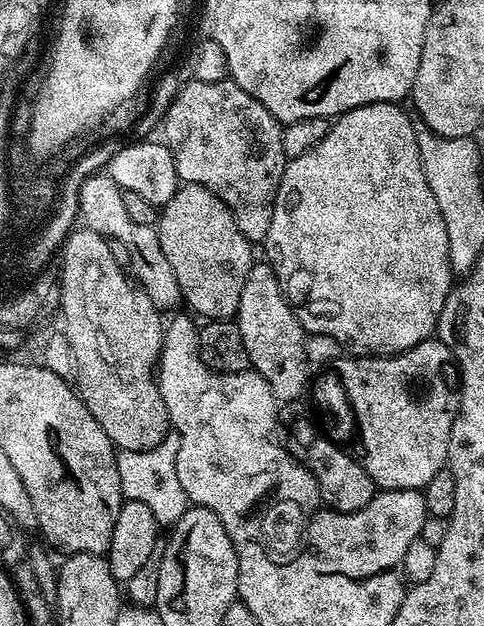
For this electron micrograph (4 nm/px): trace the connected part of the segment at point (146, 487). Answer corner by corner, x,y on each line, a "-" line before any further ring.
170,431
155,447
147,451
121,451
117,453
117,470
121,495
125,501
138,501
155,515
158,526
172,527
190,508
191,502
179,487
179,475
175,471
175,459
181,446
181,436

